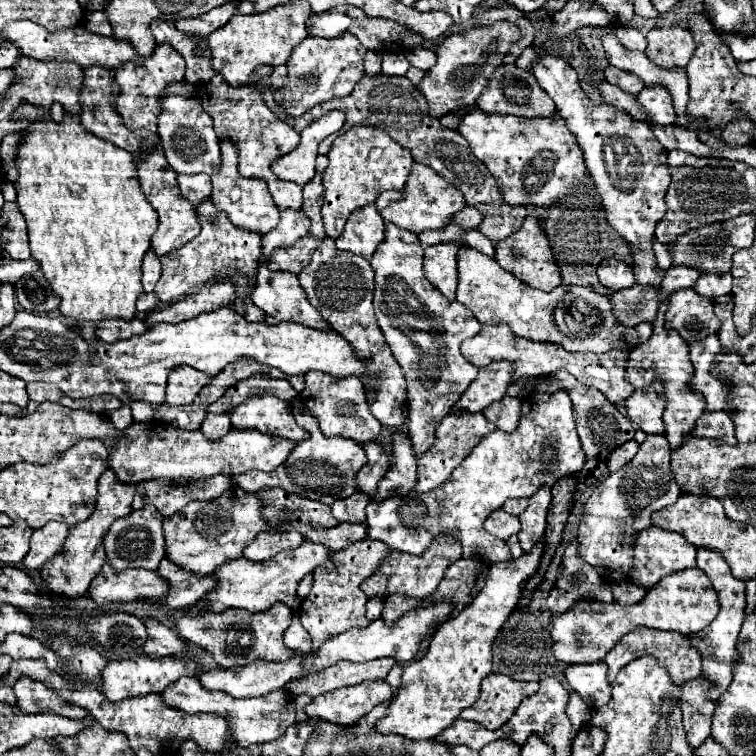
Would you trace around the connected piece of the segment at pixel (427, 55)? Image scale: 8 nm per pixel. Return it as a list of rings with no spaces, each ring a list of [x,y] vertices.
[[[421,48],[415,54],[407,52],[407,60],[411,62],[411,66],[417,66],[421,70],[431,70],[435,66],[435,62],[437,62],[437,56],[435,56],[435,52],[431,52],[427,48]]]

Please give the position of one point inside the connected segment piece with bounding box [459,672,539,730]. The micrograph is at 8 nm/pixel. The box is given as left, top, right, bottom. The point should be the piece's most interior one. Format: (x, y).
(500, 695)

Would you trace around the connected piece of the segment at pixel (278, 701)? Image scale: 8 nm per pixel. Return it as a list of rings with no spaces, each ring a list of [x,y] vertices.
[[[179,678],[177,682],[169,684],[163,692],[163,700],[169,706],[181,708],[189,714],[199,714],[199,712],[215,712],[221,714],[229,720],[233,726],[233,736],[239,746],[251,746],[251,744],[261,744],[261,742],[273,742],[285,734],[285,730],[295,724],[295,702],[293,696],[289,696],[283,690],[269,692],[259,698],[233,698],[227,692],[215,692],[201,688],[197,678]]]

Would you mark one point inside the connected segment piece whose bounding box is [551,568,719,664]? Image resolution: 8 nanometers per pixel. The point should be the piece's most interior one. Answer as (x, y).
(587, 631)

